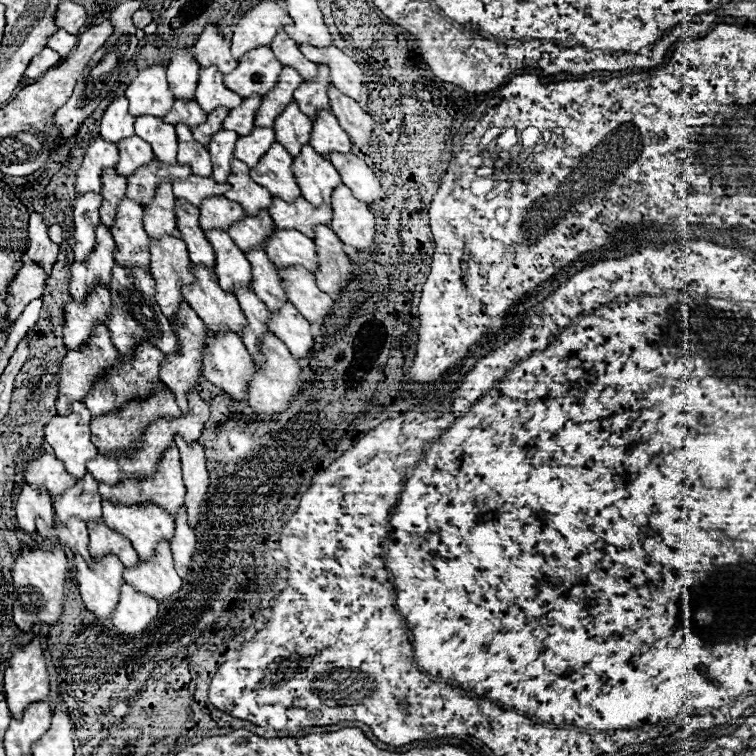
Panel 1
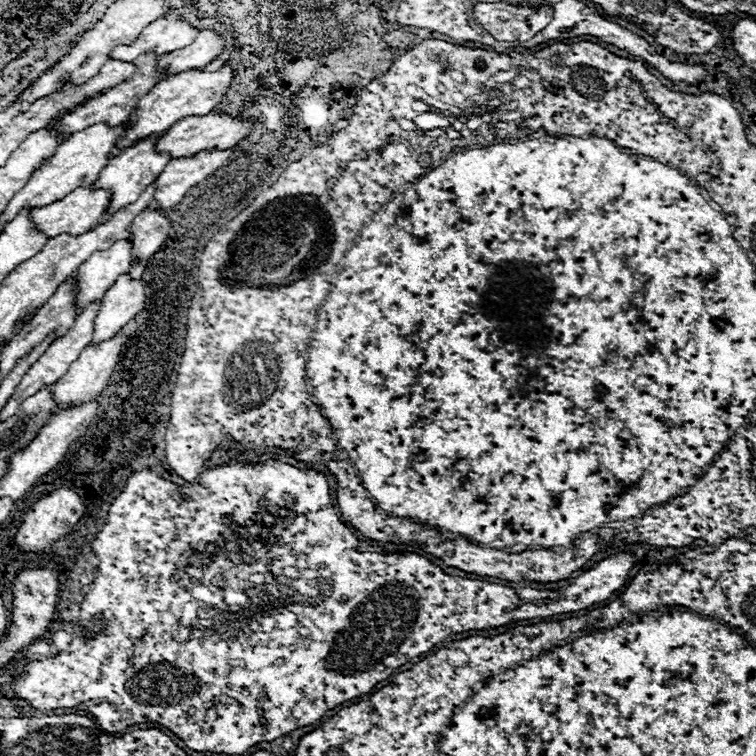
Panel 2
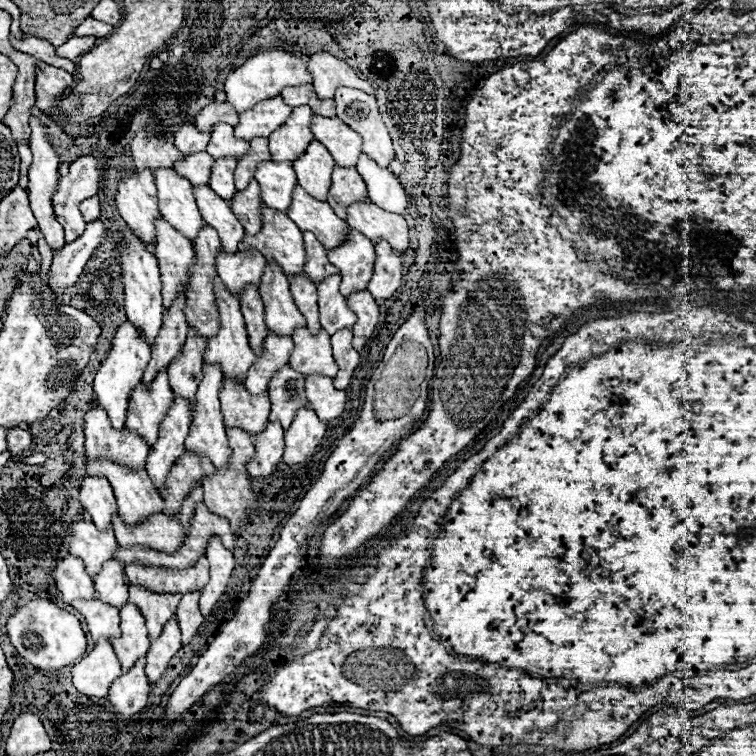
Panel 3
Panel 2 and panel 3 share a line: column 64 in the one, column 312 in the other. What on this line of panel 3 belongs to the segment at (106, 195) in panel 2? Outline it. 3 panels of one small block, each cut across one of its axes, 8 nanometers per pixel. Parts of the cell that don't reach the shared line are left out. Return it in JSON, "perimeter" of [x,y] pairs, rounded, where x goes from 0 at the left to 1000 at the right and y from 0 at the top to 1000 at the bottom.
{"perimeter":[[[392,246],[386,254],[381,286],[399,307],[415,307],[431,328],[444,328],[460,310],[458,294],[442,283],[437,270],[407,259],[407,254],[402,254],[397,246]]]}

